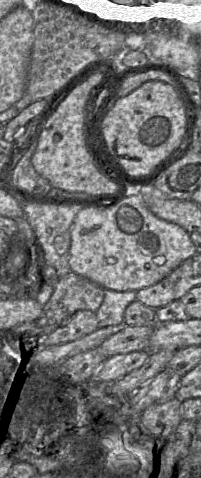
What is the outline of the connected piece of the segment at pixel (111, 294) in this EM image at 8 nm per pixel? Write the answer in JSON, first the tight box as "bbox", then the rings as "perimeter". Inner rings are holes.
{"bbox":[96,289,136,328],"perimeter":[[[105,289],[104,293],[103,302],[96,312],[98,328],[123,324],[125,310],[136,300],[136,292]]]}

